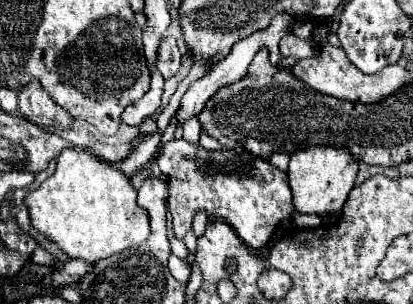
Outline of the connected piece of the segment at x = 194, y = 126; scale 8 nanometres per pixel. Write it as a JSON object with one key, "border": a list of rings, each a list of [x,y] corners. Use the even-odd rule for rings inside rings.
{"border":[[[198,117],[186,119],[182,129],[184,129],[184,139],[198,143],[198,137],[200,137],[200,121],[198,121]]]}

